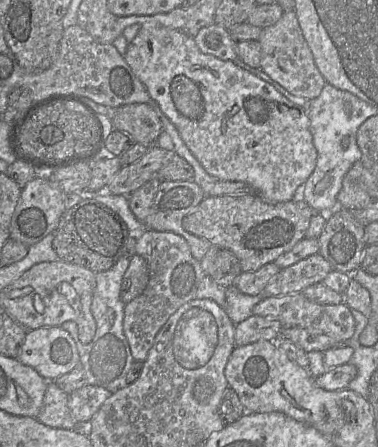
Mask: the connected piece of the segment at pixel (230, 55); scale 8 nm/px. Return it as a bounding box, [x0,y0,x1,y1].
[194,23,240,60]

